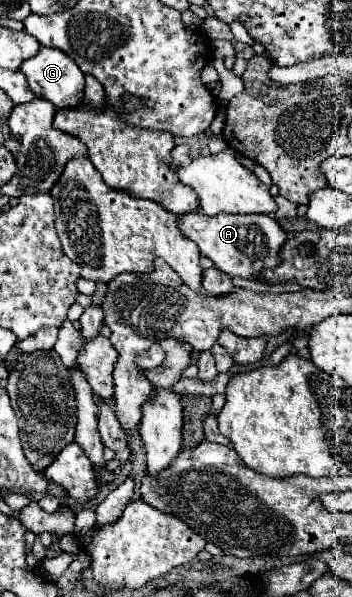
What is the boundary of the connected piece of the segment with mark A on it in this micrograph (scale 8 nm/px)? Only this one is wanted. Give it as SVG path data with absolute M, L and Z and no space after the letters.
M195 210L179 218L181 230L191 238L203 256L213 260L213 264L229 276L255 278L263 268L275 268L279 264L279 248L287 240L287 234L281 230L277 220L267 214L215 214L209 218Z

